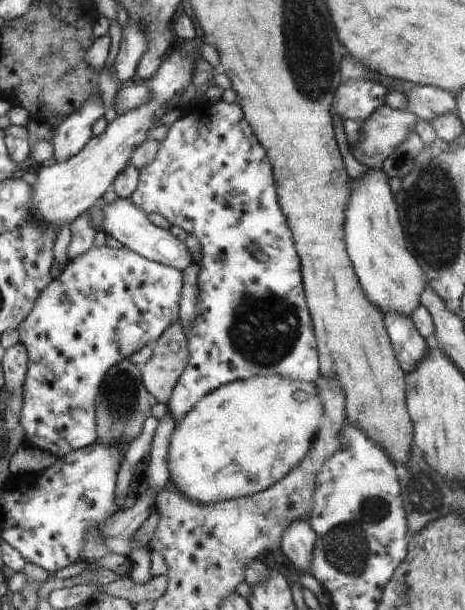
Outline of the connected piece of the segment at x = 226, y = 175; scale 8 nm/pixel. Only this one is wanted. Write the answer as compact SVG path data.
M218 101L216 104L207 104L204 107L198 106L195 110L185 116L181 116L170 125L165 138L160 141L155 160L144 166L140 171L139 186L130 196L129 200L139 207L144 213L159 212L167 218L171 225L183 228L188 234L197 236L201 244L201 262L199 270L199 316L195 319L189 332L185 333L189 344L189 364L180 376L176 384L176 390L172 392L168 400L168 412L177 424L185 418L185 415L204 398L219 387L235 382L236 380L251 379L261 375L277 375L287 377L294 381L305 381L315 383L321 379L319 345L316 340L315 324L311 313L307 308L306 296L303 286L301 261L297 254L293 235L287 219L279 206L278 196L275 188L275 179L272 171L272 163L264 145L258 140L256 133L252 131L251 125L246 120L243 108L239 103L226 103Z

